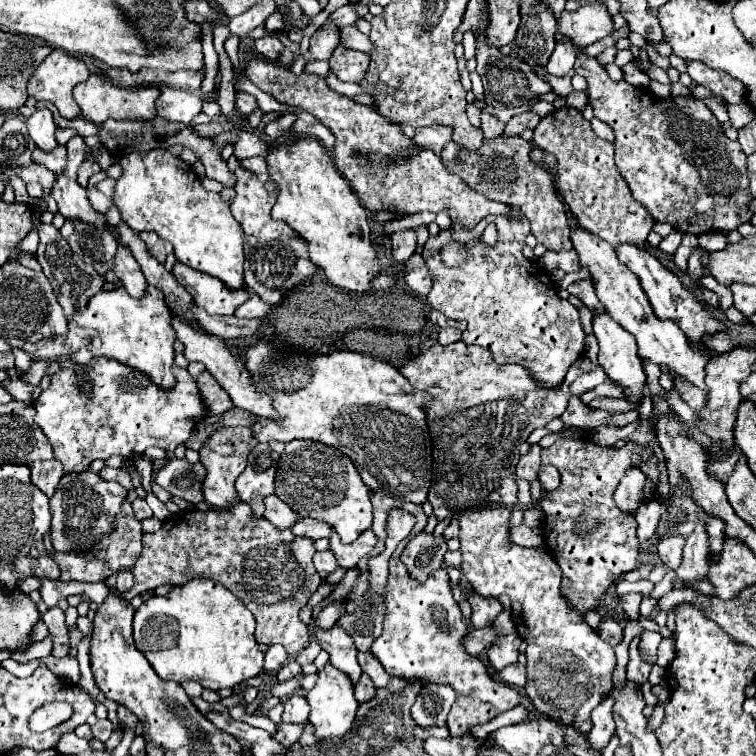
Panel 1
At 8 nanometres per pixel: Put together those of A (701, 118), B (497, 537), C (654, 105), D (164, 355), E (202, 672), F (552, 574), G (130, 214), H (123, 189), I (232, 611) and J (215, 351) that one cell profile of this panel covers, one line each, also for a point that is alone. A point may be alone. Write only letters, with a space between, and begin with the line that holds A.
A C
B F
D
E I
G H
J

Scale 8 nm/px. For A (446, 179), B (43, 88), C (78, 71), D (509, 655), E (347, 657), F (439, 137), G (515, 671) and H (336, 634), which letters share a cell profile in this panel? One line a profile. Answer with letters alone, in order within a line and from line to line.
A
B C
D
E H
F
G

